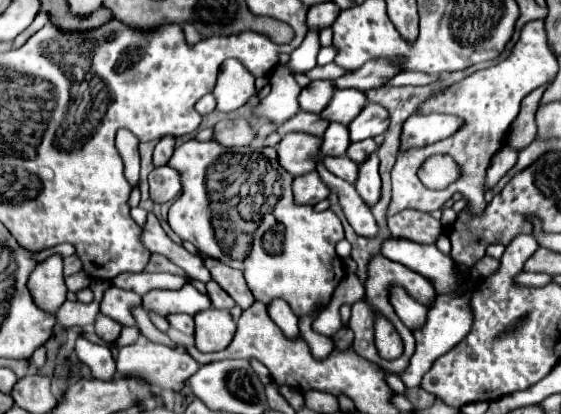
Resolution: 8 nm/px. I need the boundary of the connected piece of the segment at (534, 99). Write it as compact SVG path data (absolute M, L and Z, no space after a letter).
M535 89L521 101L521 111L511 125L511 133L509 133L509 139L507 139L507 145L511 149L521 151L525 147L529 147L531 141L535 139L535 131L537 131L535 111L541 103L541 95L543 95L543 89Z

